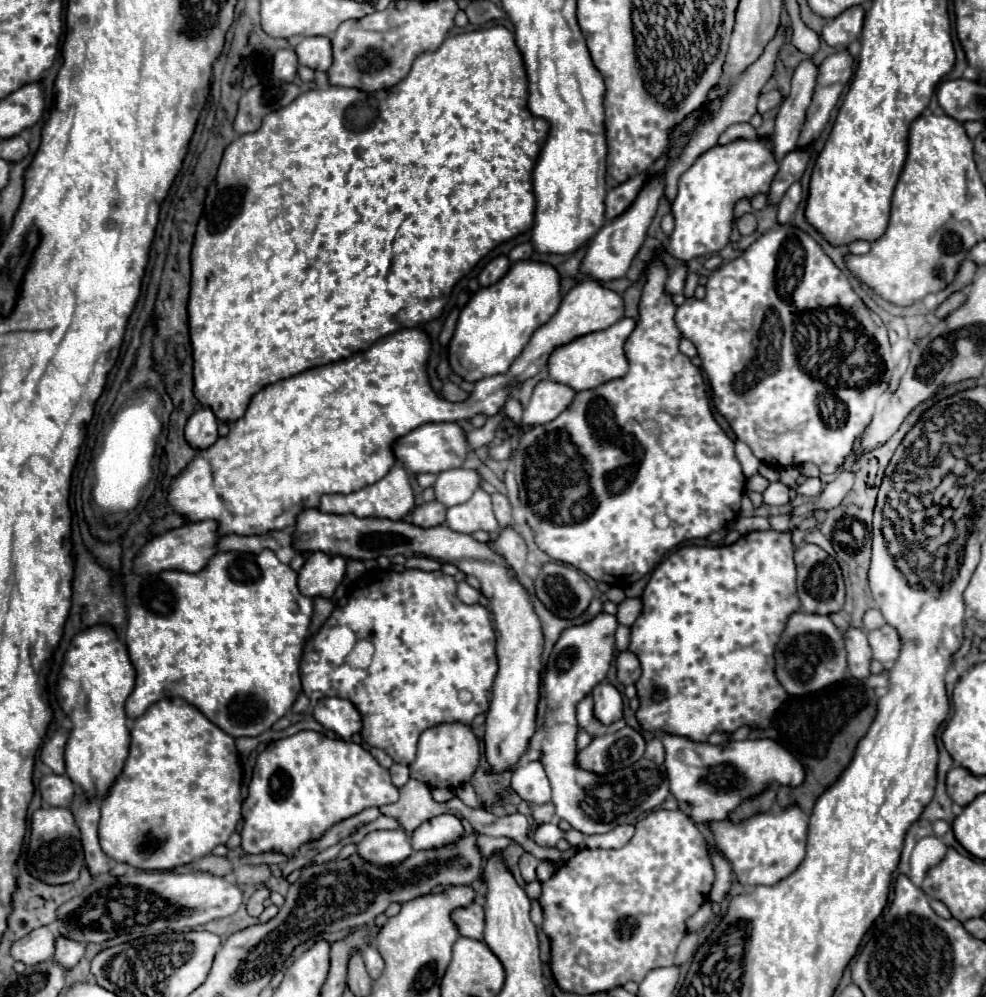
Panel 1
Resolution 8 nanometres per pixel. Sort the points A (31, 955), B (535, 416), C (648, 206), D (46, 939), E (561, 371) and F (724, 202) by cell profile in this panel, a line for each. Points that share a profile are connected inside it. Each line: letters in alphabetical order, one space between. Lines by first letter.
A D
B
C
E
F

